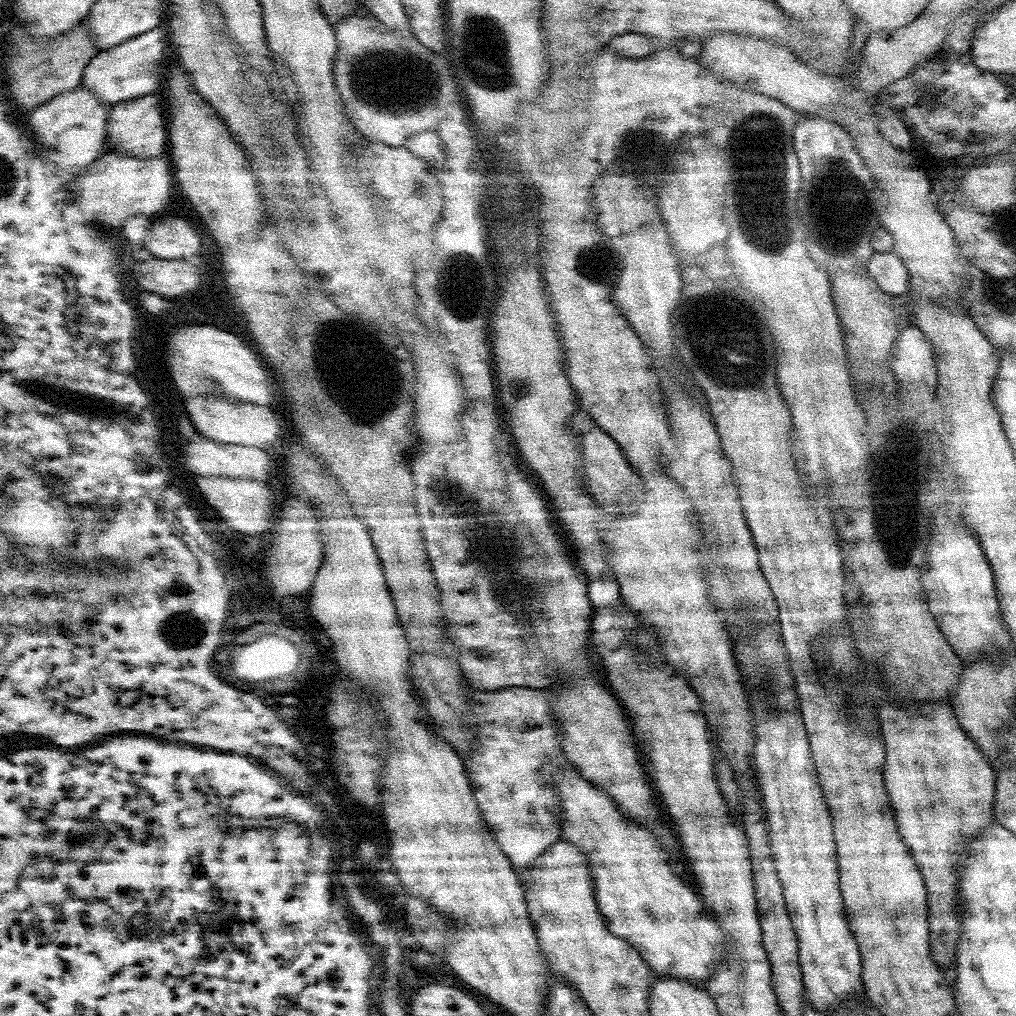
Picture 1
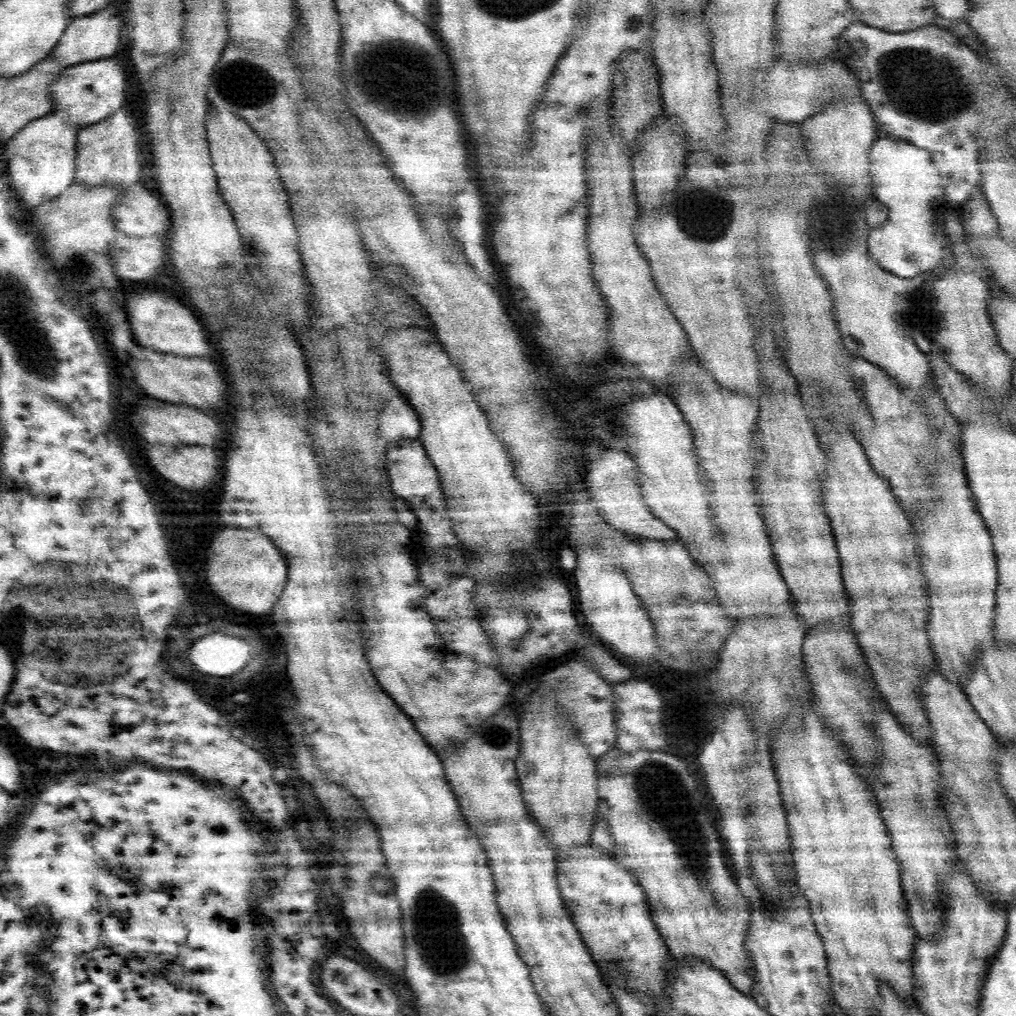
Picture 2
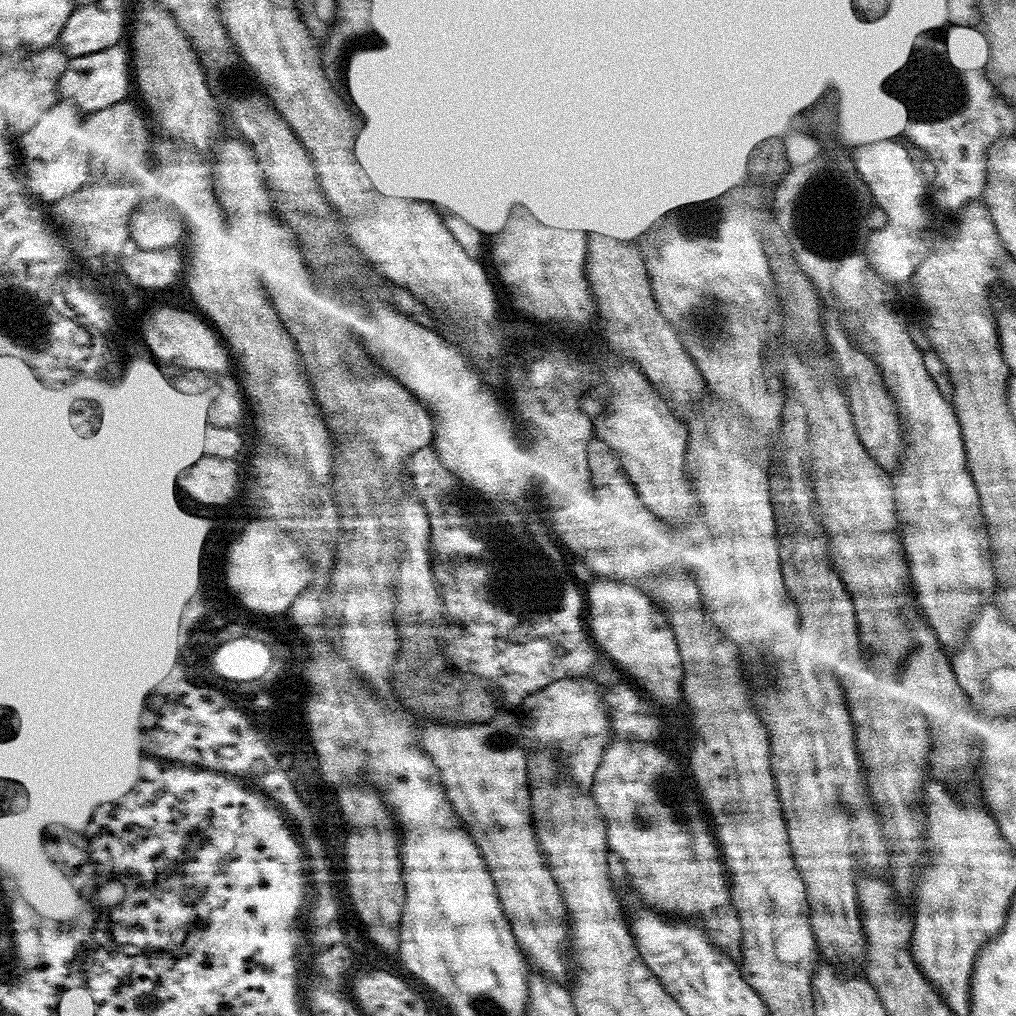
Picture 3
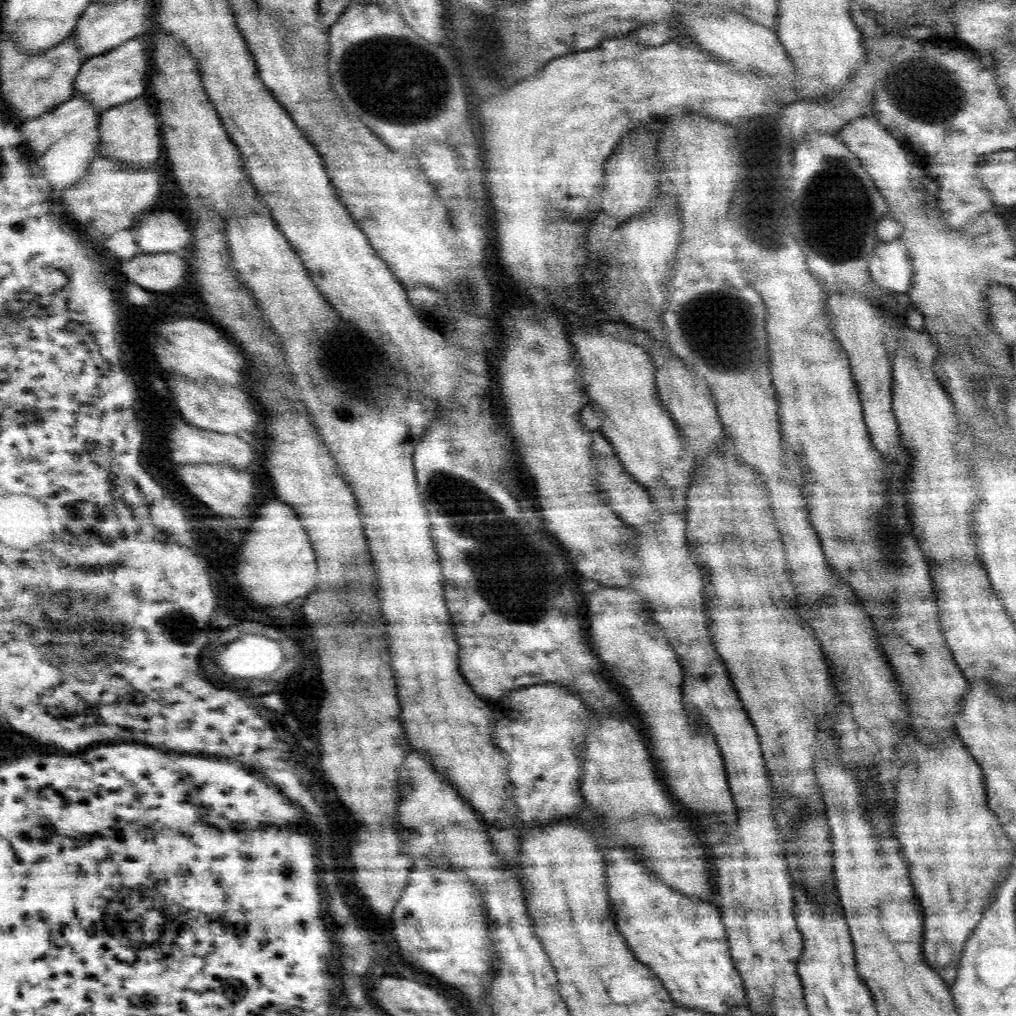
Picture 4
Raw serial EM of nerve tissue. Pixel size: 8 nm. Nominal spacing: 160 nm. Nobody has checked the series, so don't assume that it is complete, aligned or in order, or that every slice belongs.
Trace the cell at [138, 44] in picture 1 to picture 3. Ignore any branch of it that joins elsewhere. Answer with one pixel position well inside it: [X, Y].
[99, 80]

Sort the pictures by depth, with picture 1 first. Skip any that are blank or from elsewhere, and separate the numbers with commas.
1, 4, 3, 2

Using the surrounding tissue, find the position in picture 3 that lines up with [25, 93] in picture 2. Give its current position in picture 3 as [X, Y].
[18, 92]

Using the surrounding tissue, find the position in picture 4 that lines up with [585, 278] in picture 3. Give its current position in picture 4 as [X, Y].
[590, 282]

